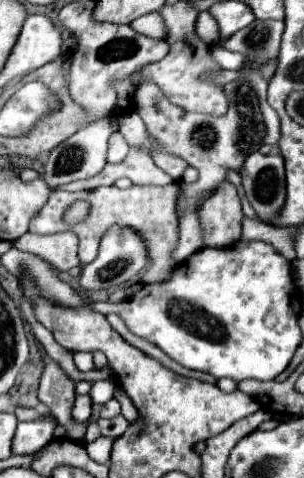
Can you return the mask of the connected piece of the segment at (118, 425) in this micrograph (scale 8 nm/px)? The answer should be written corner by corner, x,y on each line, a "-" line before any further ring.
118,414
118,416
110,418
110,420
106,420
106,418
98,418
98,426
100,426
100,430
102,430
104,436
118,438
118,436
122,436
124,430
128,428
128,420
126,420
122,414

